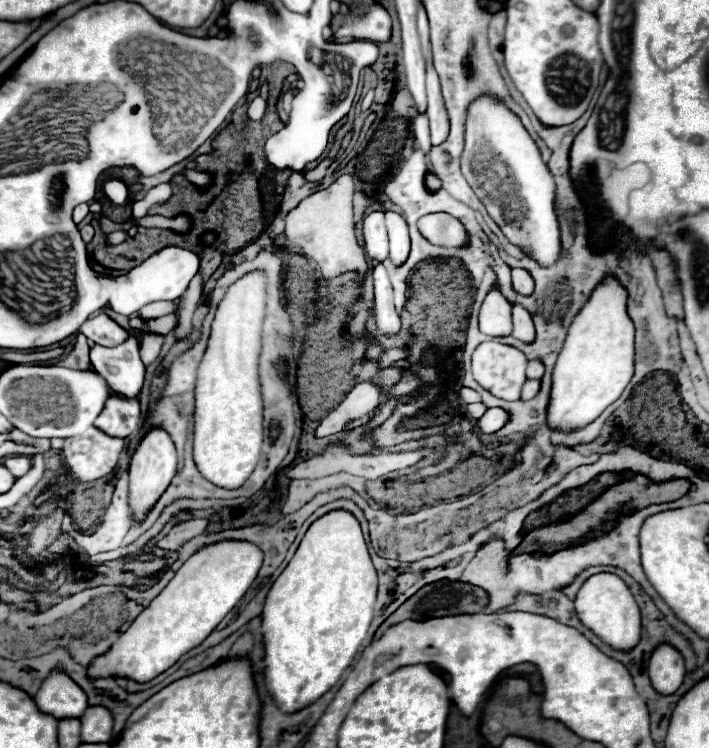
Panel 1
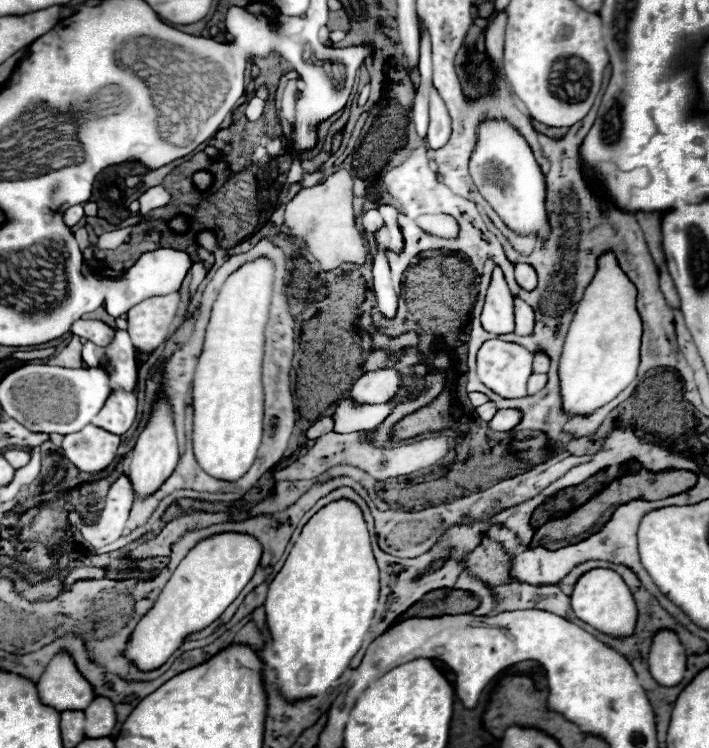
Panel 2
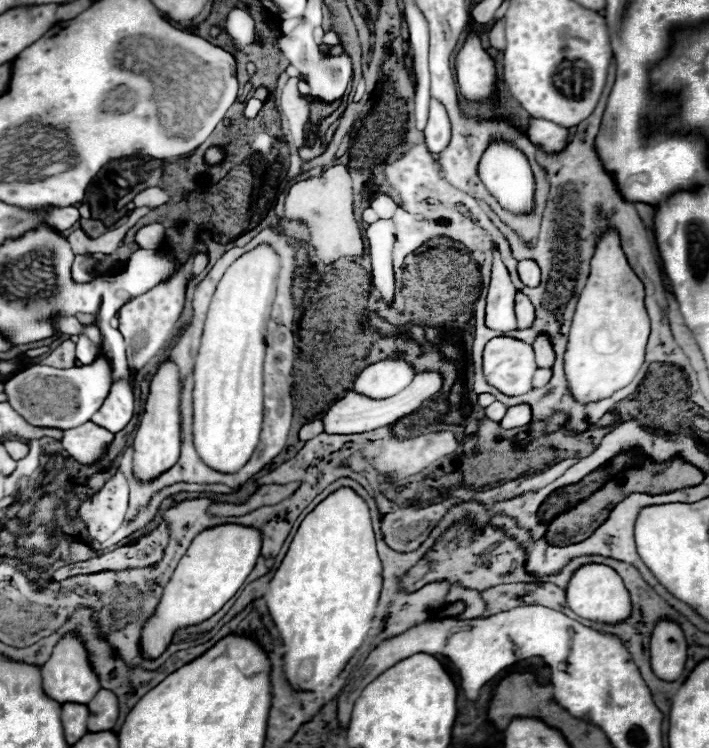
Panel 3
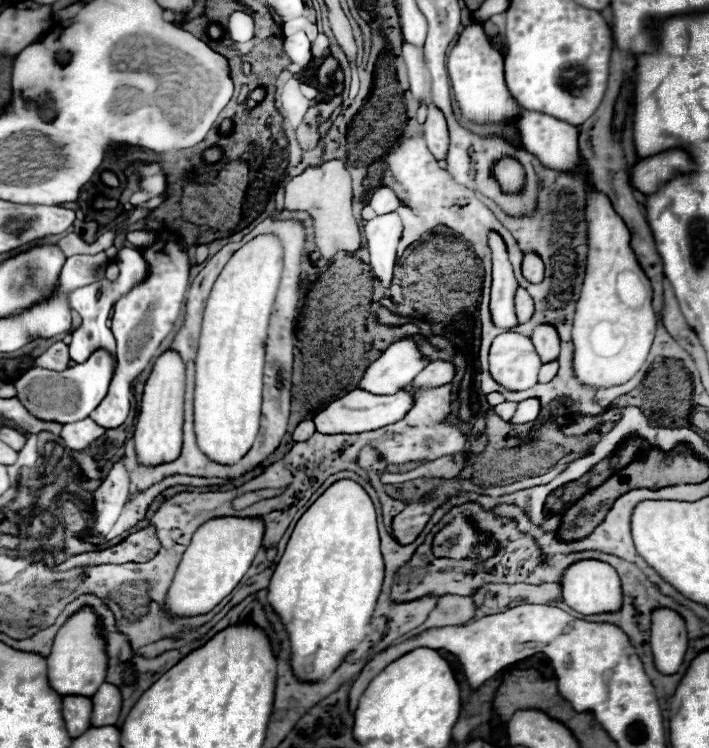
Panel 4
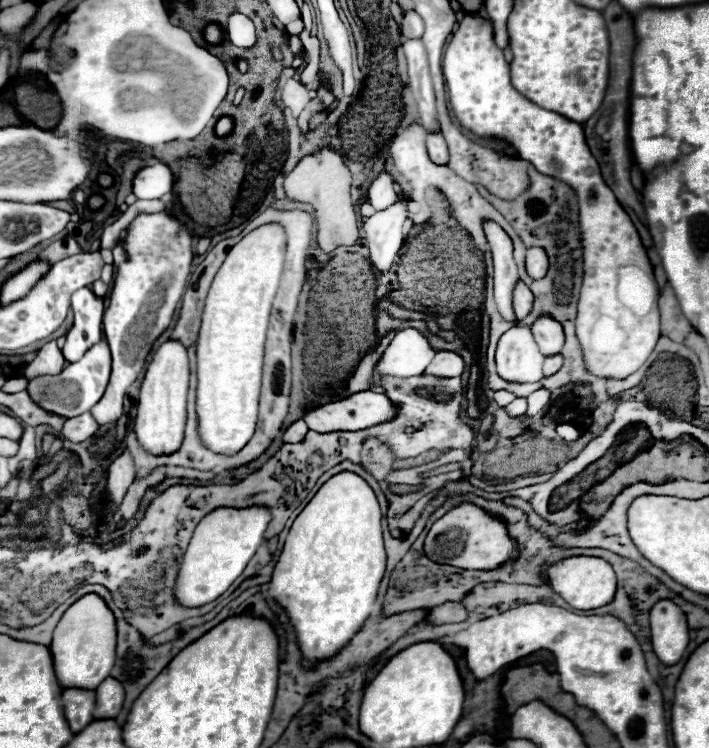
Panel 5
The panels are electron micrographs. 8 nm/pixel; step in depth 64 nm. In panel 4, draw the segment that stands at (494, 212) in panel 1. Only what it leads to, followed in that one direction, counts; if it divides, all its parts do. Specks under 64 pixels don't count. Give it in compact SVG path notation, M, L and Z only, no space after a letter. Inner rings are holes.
M506 160L496 166L496 178L502 182L504 188L512 192L516 192L522 186L522 176L524 176L522 166L516 160Z

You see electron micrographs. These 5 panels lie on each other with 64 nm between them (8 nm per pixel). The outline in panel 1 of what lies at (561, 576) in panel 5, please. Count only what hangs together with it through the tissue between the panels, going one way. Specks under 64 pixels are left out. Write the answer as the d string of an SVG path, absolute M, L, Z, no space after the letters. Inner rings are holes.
M600 572L590 576L576 598L576 614L584 626L588 626L596 636L600 636L608 646L618 650L630 650L640 640L640 608L630 592L630 588L616 574Z

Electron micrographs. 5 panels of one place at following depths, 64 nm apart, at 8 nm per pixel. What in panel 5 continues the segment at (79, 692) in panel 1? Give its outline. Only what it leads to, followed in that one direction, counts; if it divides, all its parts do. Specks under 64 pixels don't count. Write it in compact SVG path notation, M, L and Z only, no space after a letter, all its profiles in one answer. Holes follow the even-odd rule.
M86 594L78 598L60 618L54 634L52 634L52 658L54 672L58 684L80 686L80 688L98 688L98 684L112 672L112 664L116 662L116 618L108 608L106 600L98 594Z

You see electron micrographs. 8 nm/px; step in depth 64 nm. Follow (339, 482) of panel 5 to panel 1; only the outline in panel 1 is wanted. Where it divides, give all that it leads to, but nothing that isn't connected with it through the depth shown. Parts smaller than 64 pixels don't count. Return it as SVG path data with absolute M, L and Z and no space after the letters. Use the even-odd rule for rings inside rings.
M330 510L328 514L320 516L318 520L314 520L310 524L310 528L306 530L304 538L300 540L298 550L294 552L292 560L288 562L288 566L282 570L282 574L274 580L268 596L266 596L266 604L262 610L262 630L264 630L264 642L266 642L266 658L264 658L264 666L266 666L266 686L270 690L270 694L274 696L276 704L286 710L286 712L296 712L306 708L308 704L312 704L314 700L318 700L322 694L326 694L342 676L342 672L352 664L354 654L358 652L358 648L362 646L362 640L368 634L368 628L372 624L372 616L374 616L374 604L376 604L376 592L378 592L378 576L376 576L376 568L372 564L370 552L368 552L368 544L366 538L362 534L360 522L348 512L348 510Z

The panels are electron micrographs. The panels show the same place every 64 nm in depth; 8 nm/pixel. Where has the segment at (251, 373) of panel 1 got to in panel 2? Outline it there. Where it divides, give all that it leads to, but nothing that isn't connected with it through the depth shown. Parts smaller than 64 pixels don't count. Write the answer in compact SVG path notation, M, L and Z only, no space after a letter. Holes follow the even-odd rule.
M268 258L244 262L218 292L206 326L202 354L194 372L194 456L214 478L238 480L256 458L262 442L262 358L264 328L274 288L274 264Z

